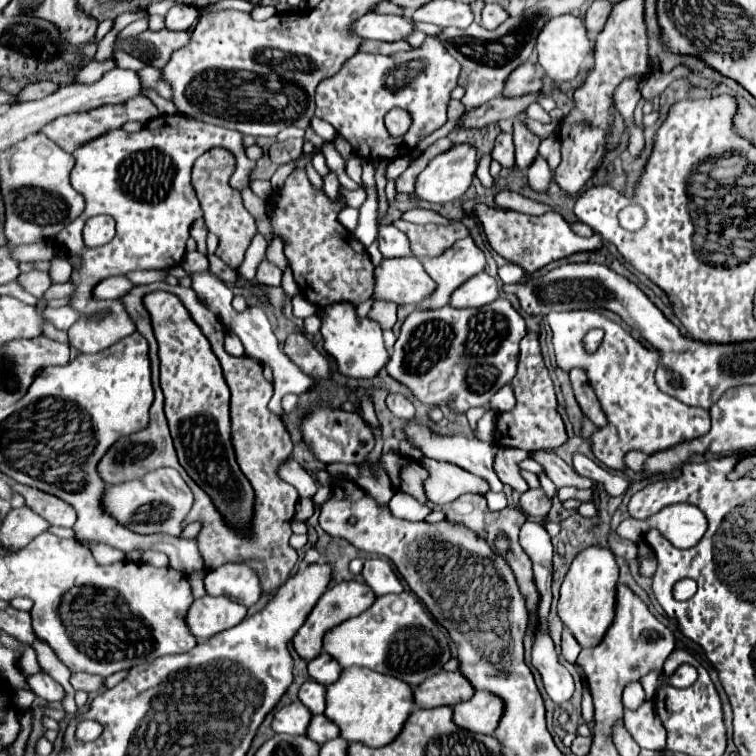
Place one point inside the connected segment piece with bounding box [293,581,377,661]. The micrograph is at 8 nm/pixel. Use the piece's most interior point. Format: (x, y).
(346, 599)

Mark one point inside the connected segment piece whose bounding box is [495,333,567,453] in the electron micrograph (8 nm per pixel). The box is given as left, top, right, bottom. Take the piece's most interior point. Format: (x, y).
(535, 423)

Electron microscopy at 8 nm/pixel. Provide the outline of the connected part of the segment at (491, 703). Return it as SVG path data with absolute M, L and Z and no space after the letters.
M475 691L475 695L469 701L457 703L453 707L455 723L473 733L493 735L495 729L499 727L501 717L503 717L503 699L487 691Z

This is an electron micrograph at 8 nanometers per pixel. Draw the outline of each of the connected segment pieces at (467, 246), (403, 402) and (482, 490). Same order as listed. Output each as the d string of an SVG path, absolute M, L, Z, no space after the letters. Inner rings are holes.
M471 237L455 241L439 257L423 257L423 267L437 283L433 295L421 303L421 309L439 309L449 305L451 293L461 287L469 277L485 269L485 253L475 245Z
M389 393L387 395L387 407L397 419L411 419L415 415L415 405L401 393Z
M421 457L419 463L429 471L427 495L437 505L451 503L465 493L485 495L489 491L487 481L467 473L465 469L459 469L457 465L451 465L445 461L435 461L429 457Z

